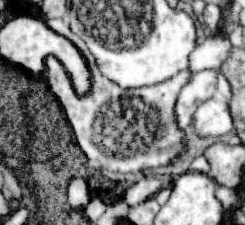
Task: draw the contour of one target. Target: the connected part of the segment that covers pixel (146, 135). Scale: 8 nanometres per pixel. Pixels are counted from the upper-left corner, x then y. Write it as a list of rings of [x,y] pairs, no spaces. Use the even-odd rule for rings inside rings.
[[[57,18],[57,20],[47,20],[45,24],[53,32],[71,40],[81,50],[93,74],[91,92],[85,98],[79,98],[71,86],[71,80],[63,64],[57,58],[45,60],[47,82],[51,82],[49,88],[59,98],[63,110],[67,112],[67,120],[73,128],[77,144],[81,146],[81,150],[85,152],[89,160],[89,166],[93,166],[95,170],[105,168],[111,172],[133,172],[135,174],[135,172],[143,172],[143,170],[157,168],[157,166],[169,166],[173,164],[173,160],[185,154],[185,132],[177,126],[175,104],[177,104],[177,96],[181,88],[191,78],[189,70],[183,70],[177,76],[161,84],[155,84],[155,86],[125,90],[99,72],[93,54],[89,52],[84,41],[69,28],[65,20]]]

